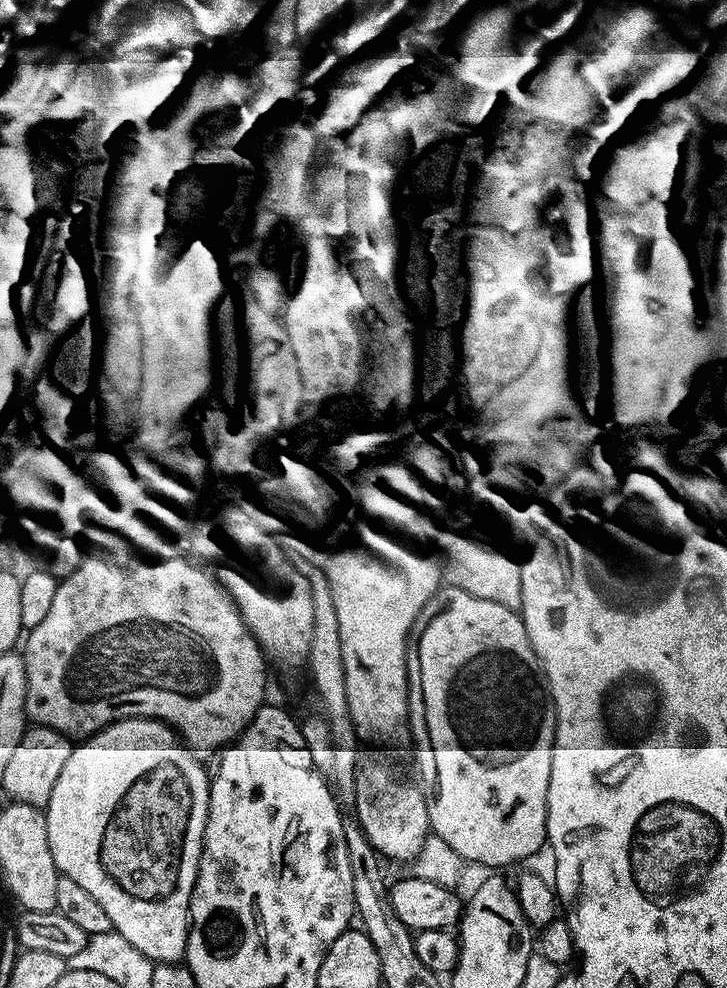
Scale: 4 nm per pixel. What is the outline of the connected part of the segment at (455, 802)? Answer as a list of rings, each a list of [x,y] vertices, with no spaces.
[[[452,588],[444,609],[420,632],[420,641],[415,641],[414,658],[408,661],[408,722],[411,743],[416,743],[416,764],[420,767],[423,787],[430,793],[428,822],[431,831],[442,842],[447,842],[466,862],[485,864],[488,870],[504,870],[507,864],[516,864],[532,856],[548,839],[548,791],[550,790],[550,762],[556,737],[556,708],[548,692],[544,667],[526,634],[524,618],[515,608],[507,608],[498,602],[486,602],[486,598],[474,598],[462,590]]]

